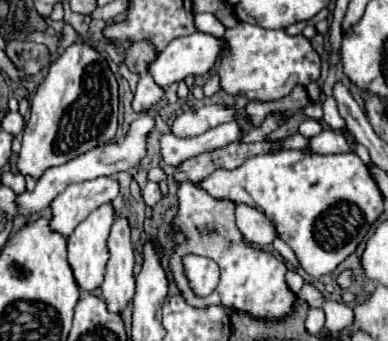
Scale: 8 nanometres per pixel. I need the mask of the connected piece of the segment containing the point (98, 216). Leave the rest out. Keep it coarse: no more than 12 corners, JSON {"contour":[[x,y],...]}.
{"contour":[[113,204],[95,208],[69,236],[81,290],[101,286]]}

